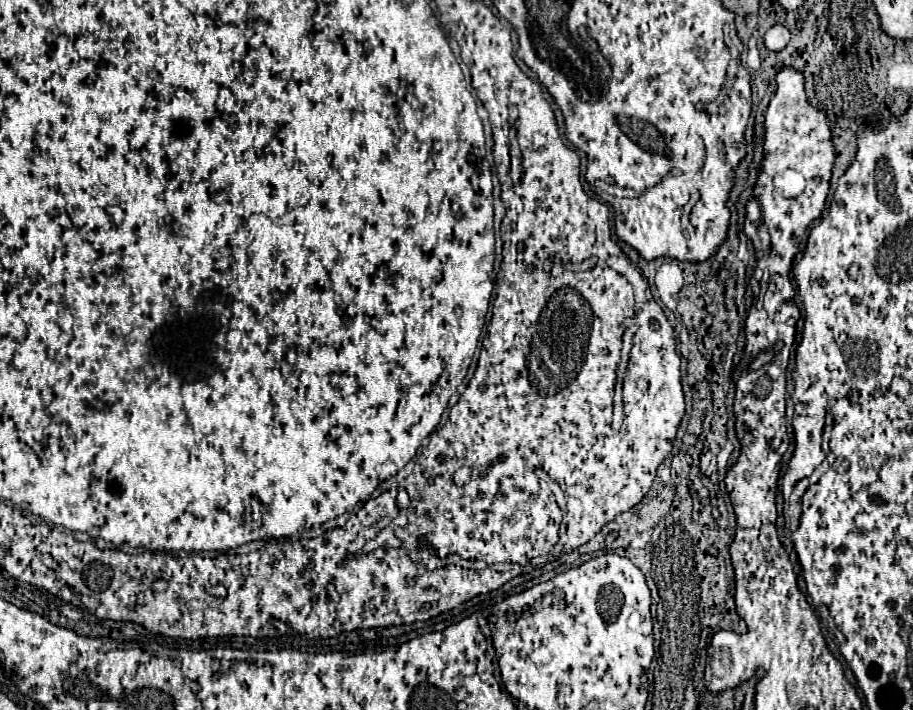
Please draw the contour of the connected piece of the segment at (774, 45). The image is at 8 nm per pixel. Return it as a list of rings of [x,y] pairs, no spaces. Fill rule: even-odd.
[[[775,24],[765,34],[765,46],[769,50],[773,50],[773,52],[779,52],[779,50],[783,50],[787,46],[789,38],[791,38],[789,28],[785,24]]]

